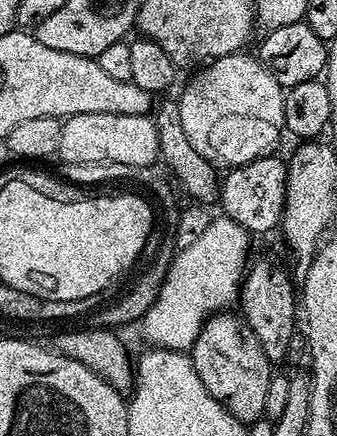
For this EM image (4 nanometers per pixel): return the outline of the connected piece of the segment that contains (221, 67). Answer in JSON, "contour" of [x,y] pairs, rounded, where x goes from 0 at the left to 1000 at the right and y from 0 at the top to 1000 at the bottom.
{"contour":[[[665,126],[591,154],[528,220],[531,280],[564,330],[626,378],[724,378],[792,356],[846,300],[843,204],[757,126]]]}

